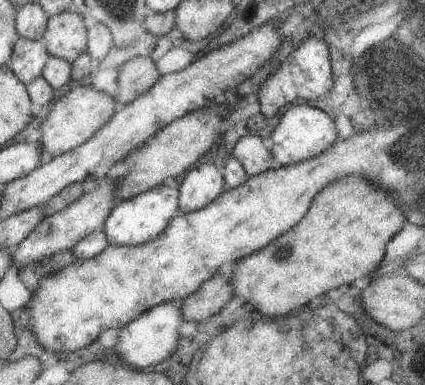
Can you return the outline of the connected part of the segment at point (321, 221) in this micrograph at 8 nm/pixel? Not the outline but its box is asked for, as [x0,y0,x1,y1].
[179,176,405,323]

